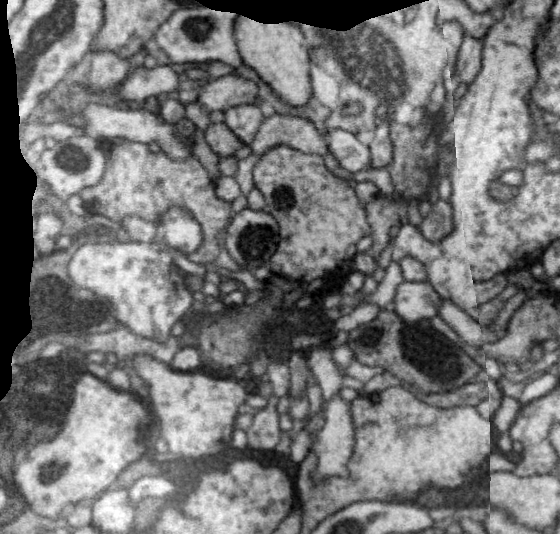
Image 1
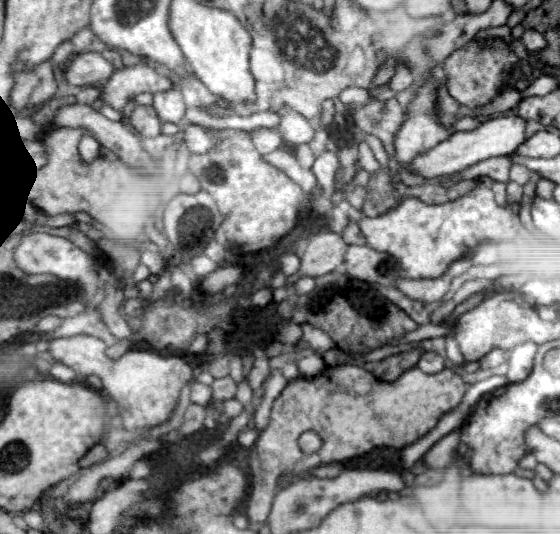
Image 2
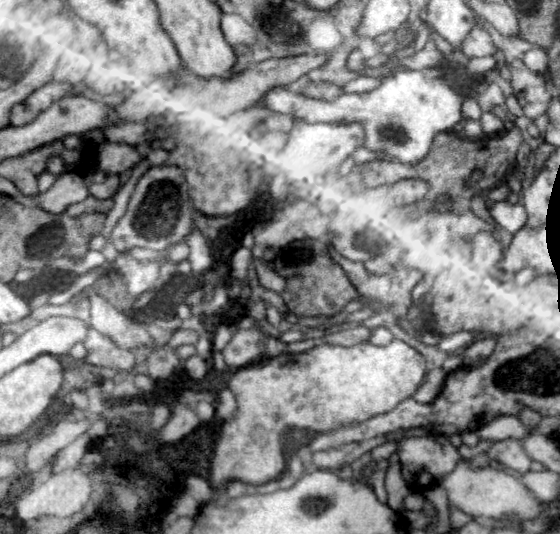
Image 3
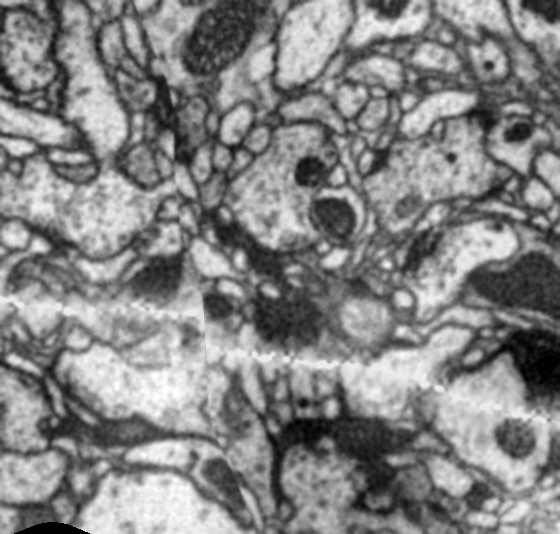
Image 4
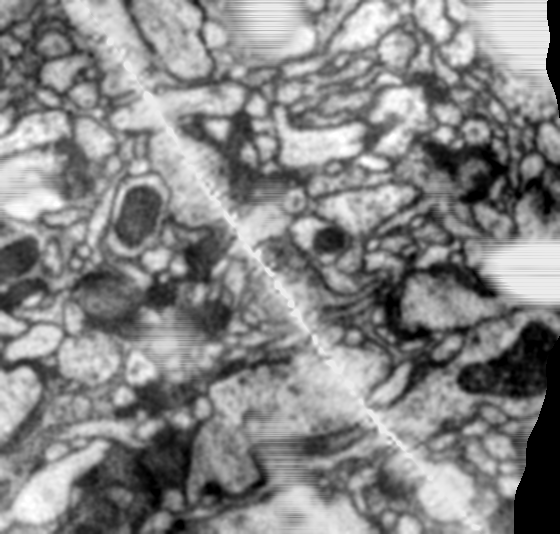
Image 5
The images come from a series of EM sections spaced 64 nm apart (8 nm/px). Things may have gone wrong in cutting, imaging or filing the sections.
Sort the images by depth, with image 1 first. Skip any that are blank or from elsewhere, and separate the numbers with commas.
1, 4, 2, 5, 3

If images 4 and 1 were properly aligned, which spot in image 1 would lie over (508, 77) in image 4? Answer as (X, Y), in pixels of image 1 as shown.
(85, 103)

